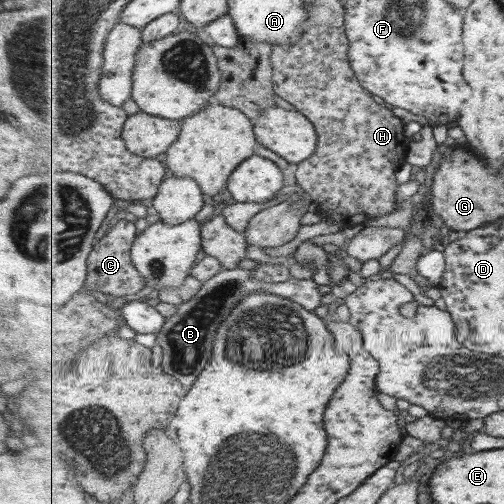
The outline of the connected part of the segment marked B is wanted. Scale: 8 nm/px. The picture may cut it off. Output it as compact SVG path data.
M247 269L223 270L213 278L204 281L204 286L198 294L177 308L177 312L168 319L163 331L157 336L159 344L165 348L163 352L164 372L177 377L188 390L212 360L213 344L220 327L231 316L238 304L247 299L248 295L253 294L281 296L301 304L307 311L319 308L322 297L313 279L303 280L292 276L285 282L271 283L256 279Z

